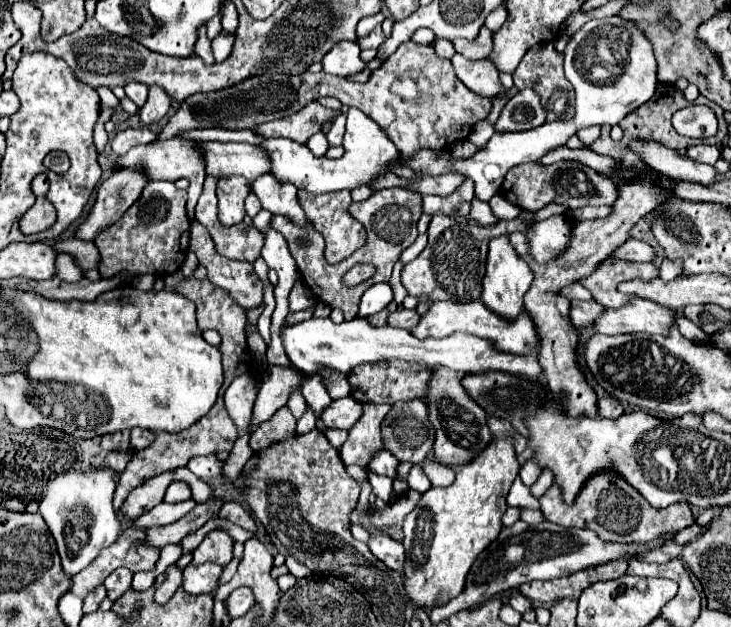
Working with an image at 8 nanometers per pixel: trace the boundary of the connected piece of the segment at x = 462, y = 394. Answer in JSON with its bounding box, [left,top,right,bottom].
[425,367,493,467]

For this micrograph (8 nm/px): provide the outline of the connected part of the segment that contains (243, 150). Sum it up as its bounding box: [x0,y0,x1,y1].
[201,143,271,183]

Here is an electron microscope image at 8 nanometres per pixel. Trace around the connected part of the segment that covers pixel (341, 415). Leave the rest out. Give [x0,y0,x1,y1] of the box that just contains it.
[323,397,363,429]

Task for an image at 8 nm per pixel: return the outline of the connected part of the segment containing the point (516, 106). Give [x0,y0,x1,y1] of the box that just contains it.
[495,89,545,131]

